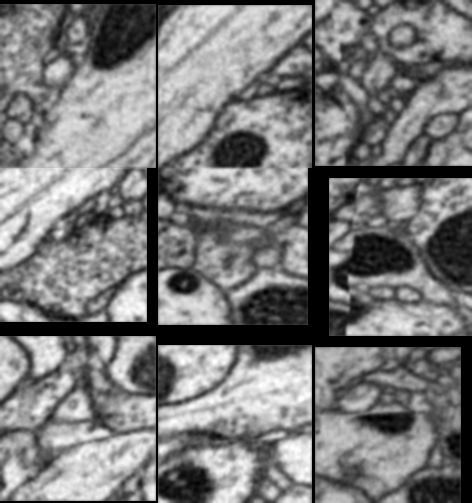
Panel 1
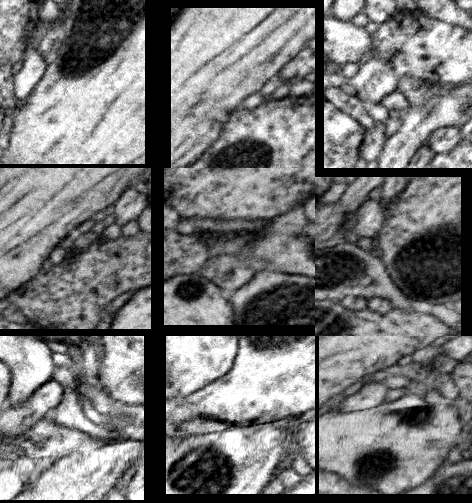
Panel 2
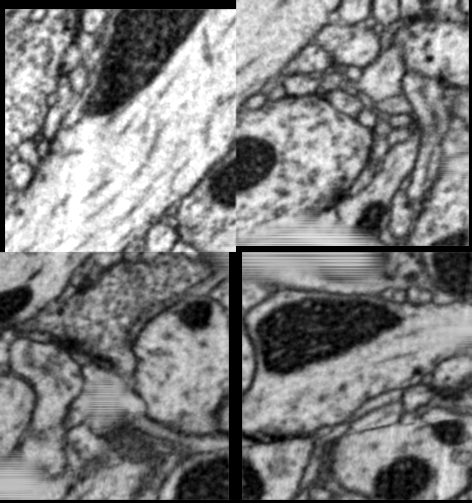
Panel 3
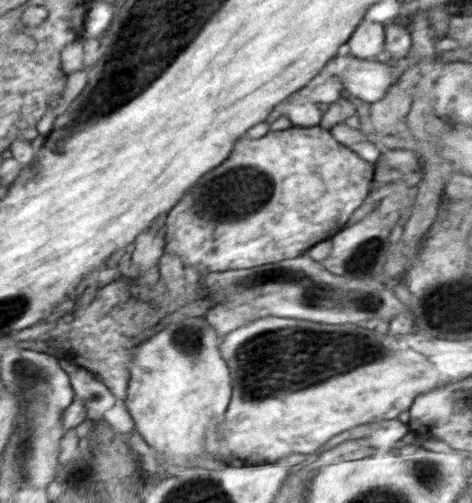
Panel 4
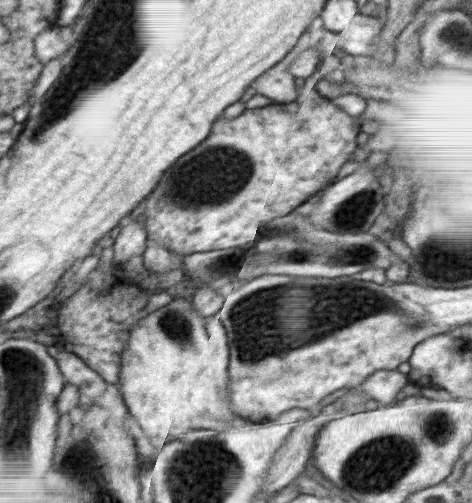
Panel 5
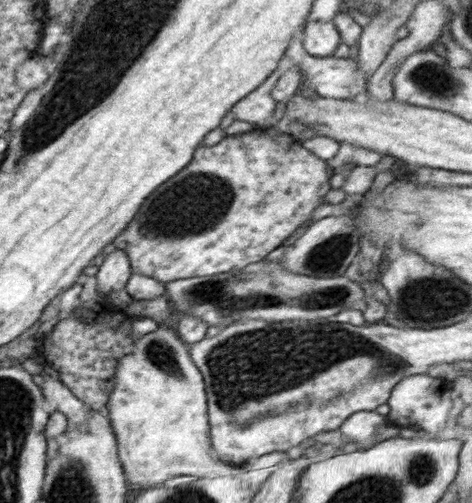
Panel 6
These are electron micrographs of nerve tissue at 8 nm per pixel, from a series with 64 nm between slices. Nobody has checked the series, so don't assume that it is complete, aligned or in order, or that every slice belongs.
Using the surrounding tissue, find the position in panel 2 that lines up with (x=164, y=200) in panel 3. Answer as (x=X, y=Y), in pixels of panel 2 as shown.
(x=133, y=172)

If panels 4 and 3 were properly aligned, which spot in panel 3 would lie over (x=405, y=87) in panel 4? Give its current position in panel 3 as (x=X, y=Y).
(x=397, y=51)

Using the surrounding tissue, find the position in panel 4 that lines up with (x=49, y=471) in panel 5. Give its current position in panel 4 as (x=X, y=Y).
(x=53, y=483)

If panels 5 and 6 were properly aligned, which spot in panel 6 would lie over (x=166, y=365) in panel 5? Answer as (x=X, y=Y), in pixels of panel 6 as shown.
(x=152, y=391)

